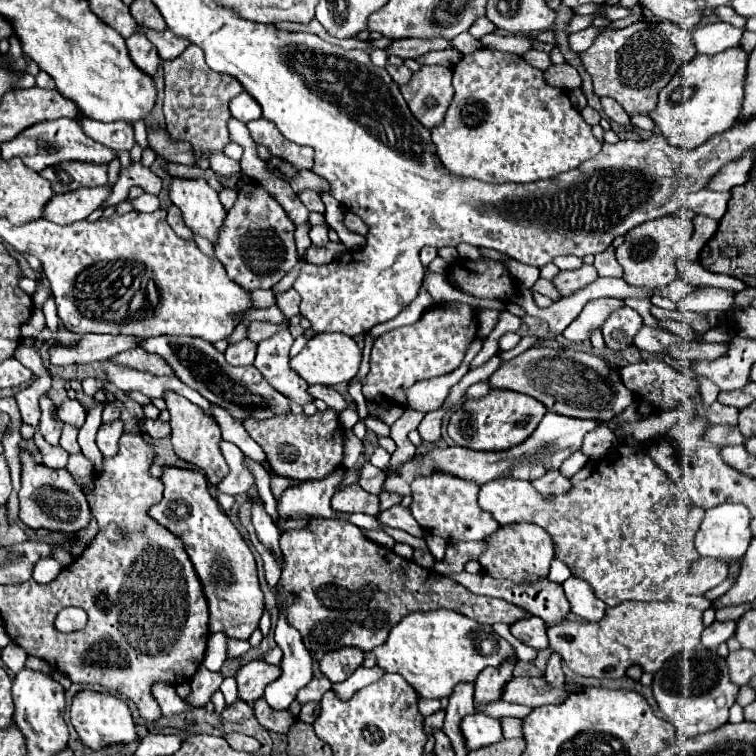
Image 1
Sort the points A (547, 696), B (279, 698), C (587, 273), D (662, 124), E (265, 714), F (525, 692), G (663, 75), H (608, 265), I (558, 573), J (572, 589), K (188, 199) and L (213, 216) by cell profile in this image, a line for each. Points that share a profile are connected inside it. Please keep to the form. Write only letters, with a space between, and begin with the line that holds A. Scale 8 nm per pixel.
A F
B
C
D
E
G
H
I
J
K L

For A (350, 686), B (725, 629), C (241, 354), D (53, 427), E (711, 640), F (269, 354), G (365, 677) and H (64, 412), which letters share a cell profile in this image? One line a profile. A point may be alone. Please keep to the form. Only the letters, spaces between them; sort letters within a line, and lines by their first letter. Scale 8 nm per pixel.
A G
B E
C
D
F
H

